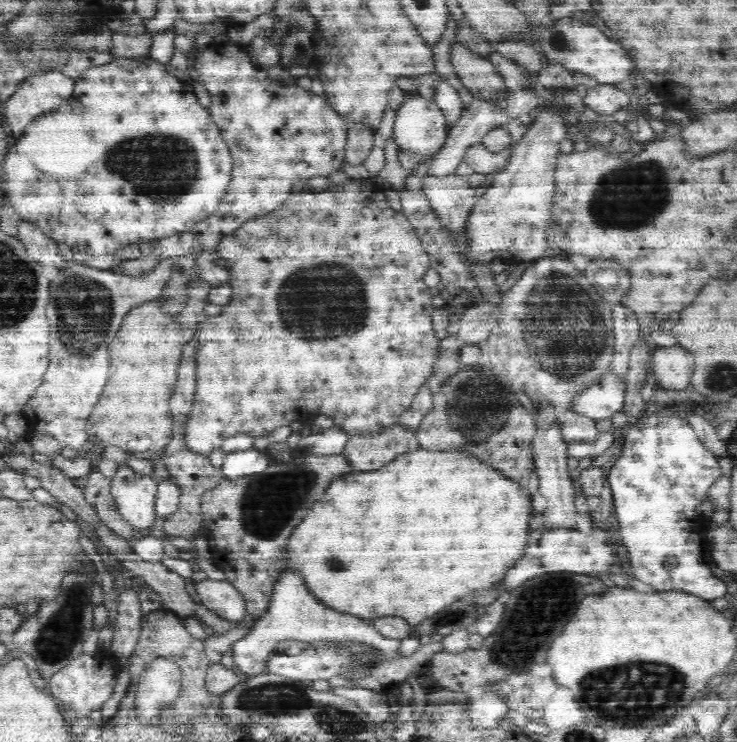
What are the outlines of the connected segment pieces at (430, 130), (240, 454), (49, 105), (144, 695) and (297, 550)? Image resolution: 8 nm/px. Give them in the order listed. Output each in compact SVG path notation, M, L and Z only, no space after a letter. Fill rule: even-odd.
M428 92L404 99L396 117L393 138L399 148L431 156L446 142L452 126Z
M248 448L248 450L227 453L224 458L223 470L226 479L236 479L240 476L262 473L270 466L270 458L263 450Z
M58 71L27 78L1 108L8 118L13 135L16 138L22 136L31 122L36 120L36 116L51 113L62 106L73 93L72 86L72 78Z
M160 656L146 669L137 688L137 715L142 722L158 716L164 702L174 700L181 689L182 669L167 656Z
M418 447L414 452L404 452L399 454L395 460L386 463L386 466L374 471L351 472L336 478L324 499L314 508L306 513L296 530L290 538L289 562L292 565L297 563L305 577L310 578L310 586L314 594L321 596L330 604L330 607L338 608L340 611L348 611L350 614L360 614L362 618L373 620L378 616L388 616L397 614L403 616L408 622L413 624L421 623L425 618L438 613L442 608L459 601L465 595L473 594L474 591L491 587L502 580L506 570L510 570L516 560L524 554L524 548L529 543L530 528L529 522L535 514L532 506L533 498L525 489L522 482L504 476L500 470L492 468L490 464L482 462L478 456L466 454L460 448L450 448L450 450L430 450Z

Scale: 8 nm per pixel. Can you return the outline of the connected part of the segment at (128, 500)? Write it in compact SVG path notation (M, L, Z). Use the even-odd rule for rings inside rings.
M120 460L111 479L111 497L122 518L134 529L156 527L154 504L158 482L136 474L126 460Z

